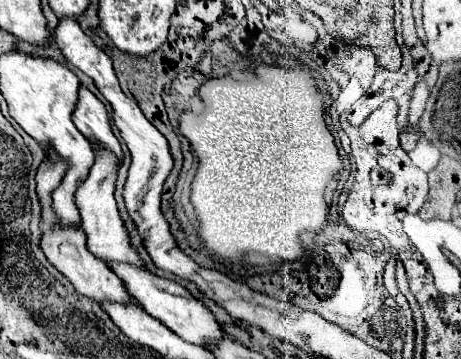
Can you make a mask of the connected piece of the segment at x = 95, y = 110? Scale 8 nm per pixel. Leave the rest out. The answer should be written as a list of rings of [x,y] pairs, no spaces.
[[[80,86],[76,112],[72,112],[72,122],[88,140],[100,140],[118,156],[118,160],[122,160],[122,148],[112,132],[106,106],[86,86]]]

